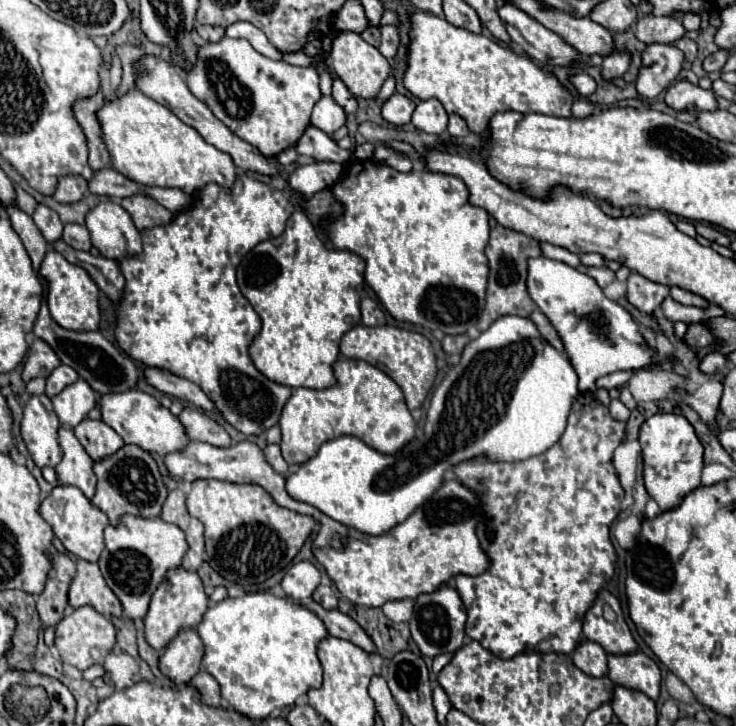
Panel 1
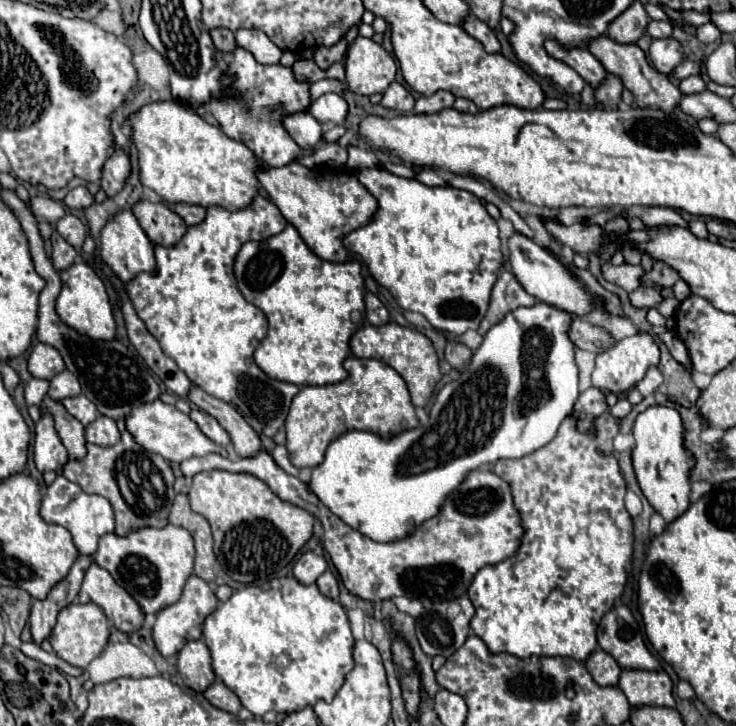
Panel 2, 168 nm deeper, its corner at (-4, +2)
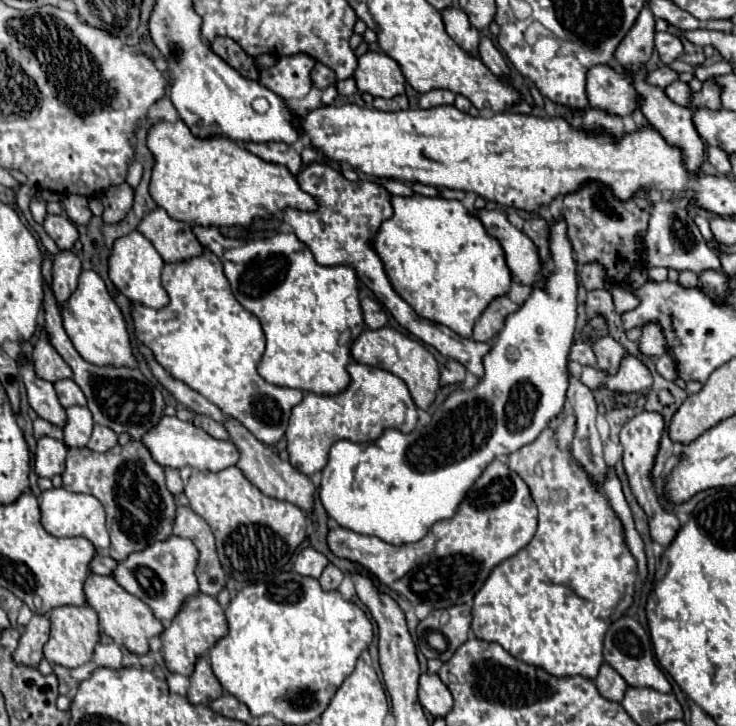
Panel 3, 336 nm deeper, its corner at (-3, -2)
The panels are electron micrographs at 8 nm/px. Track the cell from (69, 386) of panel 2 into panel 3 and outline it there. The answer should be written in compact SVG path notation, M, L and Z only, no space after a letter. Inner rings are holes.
M58 380L58 382L54 384L54 388L56 388L58 400L60 400L60 404L62 404L64 408L74 406L74 404L86 406L86 396L82 394L80 386L78 386L74 380Z

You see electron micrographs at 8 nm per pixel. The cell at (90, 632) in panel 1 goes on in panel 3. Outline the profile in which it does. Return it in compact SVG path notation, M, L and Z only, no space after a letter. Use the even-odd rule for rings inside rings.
M88 604L58 606L48 612L48 620L50 620L50 638L44 644L44 658L50 664L60 664L64 668L78 668L78 666L86 664L94 652L94 646L100 640L96 612Z

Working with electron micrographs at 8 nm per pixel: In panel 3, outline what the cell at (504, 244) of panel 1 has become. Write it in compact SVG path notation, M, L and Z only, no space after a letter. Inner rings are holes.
M500 296L496 298L486 310L484 314L478 318L476 326L474 326L474 340L476 342L490 342L494 340L494 336L502 330L502 324L506 322L506 316L510 312L516 312L518 306L508 298L508 296Z

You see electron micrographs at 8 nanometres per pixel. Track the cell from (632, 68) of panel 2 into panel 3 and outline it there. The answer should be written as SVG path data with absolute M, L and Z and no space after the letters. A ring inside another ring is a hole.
M644 70L640 72L634 72L634 86L638 90L638 94L644 98L644 104L642 104L642 114L648 118L648 122L658 130L662 132L662 138L668 142L668 144L674 144L676 148L682 148L682 156L684 156L684 164L686 164L686 170L692 172L692 174L700 174L702 172L702 164L704 164L704 142L700 138L700 134L696 132L694 128L694 122L692 122L692 112L684 106L678 106L674 104L662 88L656 88L656 86L650 86L646 84L644 80Z

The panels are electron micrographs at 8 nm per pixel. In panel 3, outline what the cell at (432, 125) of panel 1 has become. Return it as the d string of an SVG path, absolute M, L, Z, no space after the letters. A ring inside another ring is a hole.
M430 90L420 96L420 108L432 108L442 104L454 104L456 94L450 90Z

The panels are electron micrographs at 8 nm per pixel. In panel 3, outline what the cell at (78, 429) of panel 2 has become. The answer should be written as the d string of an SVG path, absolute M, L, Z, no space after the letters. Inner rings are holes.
M18 354L18 370L20 370L20 376L24 380L24 386L26 386L26 392L28 392L28 404L36 410L36 414L56 426L64 426L66 422L66 412L64 408L58 404L58 396L56 396L56 390L54 390L54 384L48 382L48 380L42 380L34 374L34 366L32 362L24 356L24 354Z

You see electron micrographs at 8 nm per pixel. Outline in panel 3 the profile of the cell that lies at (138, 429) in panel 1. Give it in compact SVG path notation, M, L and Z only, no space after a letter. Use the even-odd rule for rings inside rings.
M162 416L158 426L154 426L142 438L142 442L160 466L170 466L178 470L184 466L192 466L202 472L220 472L228 466L234 466L240 458L240 452L232 440L216 440L202 428L196 428L192 422L182 422L176 416Z

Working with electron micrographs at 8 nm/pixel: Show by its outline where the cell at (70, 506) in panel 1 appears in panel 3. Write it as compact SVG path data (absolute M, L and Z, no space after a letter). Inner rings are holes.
M50 488L40 496L40 510L42 510L42 526L52 536L58 536L58 538L84 536L96 546L98 552L108 550L110 538L106 530L106 516L104 516L104 506L100 504L98 498L90 494L74 494L64 488Z

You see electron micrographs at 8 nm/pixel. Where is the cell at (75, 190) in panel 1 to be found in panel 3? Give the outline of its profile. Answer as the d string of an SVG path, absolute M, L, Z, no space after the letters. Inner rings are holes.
M64 196L62 198L62 204L64 204L64 210L66 210L66 216L76 224L88 224L90 218L92 218L92 212L88 208L88 200L84 196Z

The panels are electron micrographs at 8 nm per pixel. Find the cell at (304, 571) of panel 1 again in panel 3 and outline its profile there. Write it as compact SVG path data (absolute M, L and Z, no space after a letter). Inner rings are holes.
M308 546L308 548L304 548L304 550L298 554L294 568L296 568L296 572L302 574L302 576L318 578L318 576L322 574L322 570L326 568L326 564L328 564L328 558L326 558L322 552L318 552L318 550L314 550L312 546Z

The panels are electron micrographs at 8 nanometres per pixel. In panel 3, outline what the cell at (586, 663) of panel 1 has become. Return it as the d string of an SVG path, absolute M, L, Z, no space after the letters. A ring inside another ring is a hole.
M602 664L594 684L596 684L598 692L606 700L612 700L612 702L622 702L622 696L626 694L626 688L628 688L626 680L614 668L610 668L608 664Z

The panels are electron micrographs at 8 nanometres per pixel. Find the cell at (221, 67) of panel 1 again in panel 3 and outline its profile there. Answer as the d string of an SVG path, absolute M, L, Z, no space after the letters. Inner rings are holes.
M266 142L266 144L250 144L250 152L260 156L266 162L274 162L274 164L282 164L286 166L292 174L298 174L302 168L300 162L300 154L284 144L284 142Z

